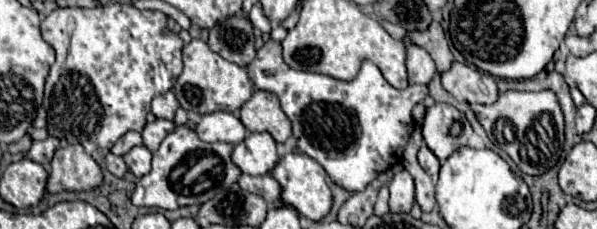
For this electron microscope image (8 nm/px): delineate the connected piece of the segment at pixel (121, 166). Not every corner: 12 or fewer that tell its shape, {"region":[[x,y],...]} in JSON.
{"region":[[106,154],[106,168],[122,178],[128,170],[122,156]]}

